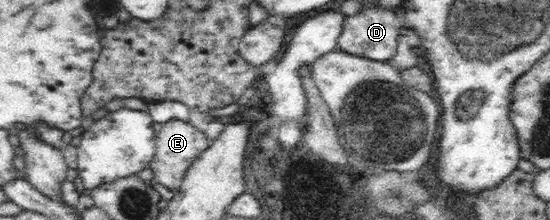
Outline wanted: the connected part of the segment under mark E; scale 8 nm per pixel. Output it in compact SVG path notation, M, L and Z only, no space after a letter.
M175 119L163 123L161 130L156 133L156 153L149 164L149 168L153 171L154 181L176 191L181 187L191 163L199 154L207 150L207 142L205 133L191 125L189 121Z

